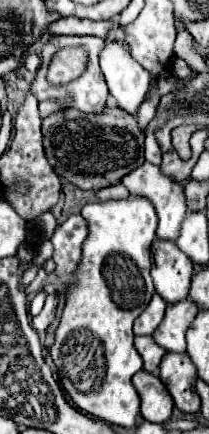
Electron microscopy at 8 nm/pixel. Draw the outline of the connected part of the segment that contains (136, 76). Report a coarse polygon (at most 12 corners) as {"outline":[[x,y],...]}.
{"outline":[[110,28],[100,68],[118,108],[136,114],[150,74]]}

